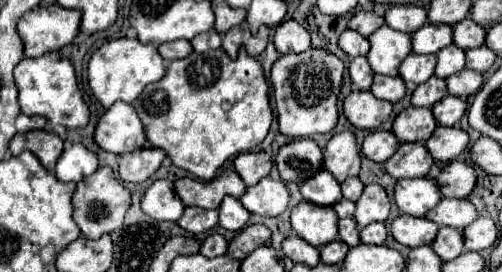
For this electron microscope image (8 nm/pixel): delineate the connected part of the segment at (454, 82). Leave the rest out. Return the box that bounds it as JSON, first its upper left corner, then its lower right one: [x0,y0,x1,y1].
[446,69,484,99]

